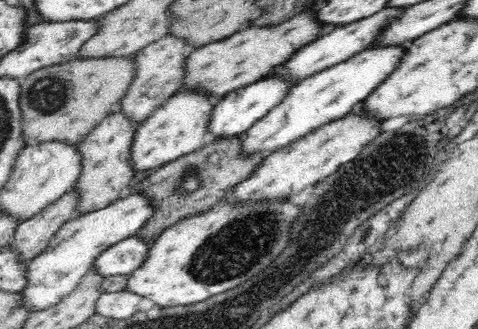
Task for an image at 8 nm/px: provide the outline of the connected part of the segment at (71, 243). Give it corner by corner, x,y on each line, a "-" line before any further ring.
126,192
103,209
75,215
66,221
49,241
47,249
27,261
25,287
19,293
20,307
24,307
28,313
39,313
57,305
79,285
97,255
119,241
135,236
151,215
153,204
143,194

